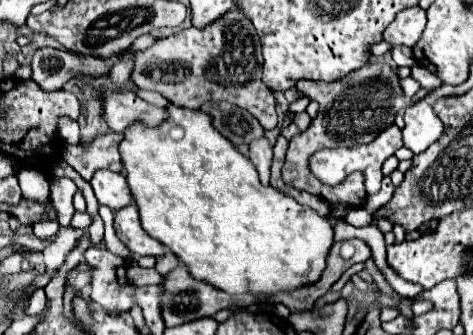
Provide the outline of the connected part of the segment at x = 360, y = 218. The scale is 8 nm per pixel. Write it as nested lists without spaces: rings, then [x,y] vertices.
[[[351,209],[347,215],[345,215],[345,221],[347,223],[355,223],[355,225],[367,225],[367,223],[373,223],[371,215],[365,211],[365,209]]]

